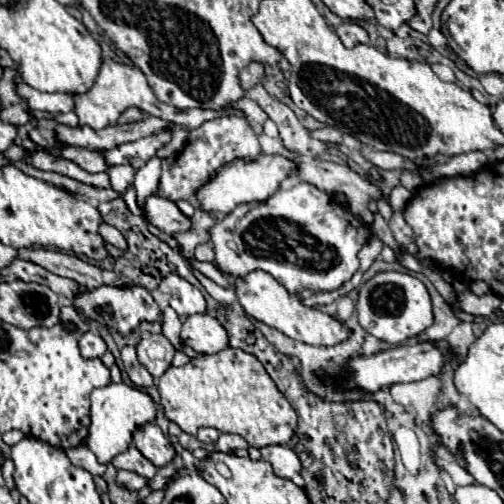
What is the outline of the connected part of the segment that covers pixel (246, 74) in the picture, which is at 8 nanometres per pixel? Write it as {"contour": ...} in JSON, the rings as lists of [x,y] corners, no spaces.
{"contour":[[[252,62],[250,66],[246,66],[246,70],[240,72],[240,84],[244,90],[250,90],[262,80],[262,76],[264,76],[264,66],[258,62]]]}

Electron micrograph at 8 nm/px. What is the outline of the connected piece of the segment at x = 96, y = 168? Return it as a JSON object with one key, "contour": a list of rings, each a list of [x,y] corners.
{"contour":[[[62,146],[62,156],[66,160],[72,160],[80,168],[84,168],[86,172],[106,172],[108,170],[108,164],[106,164],[104,156],[98,154],[98,152],[72,148],[72,146]]]}

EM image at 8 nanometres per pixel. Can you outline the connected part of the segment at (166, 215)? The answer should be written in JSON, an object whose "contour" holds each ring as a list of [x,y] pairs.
{"contour":[[[148,196],[144,202],[144,212],[148,222],[168,234],[178,234],[190,228],[190,218],[186,218],[172,200],[160,196]]]}

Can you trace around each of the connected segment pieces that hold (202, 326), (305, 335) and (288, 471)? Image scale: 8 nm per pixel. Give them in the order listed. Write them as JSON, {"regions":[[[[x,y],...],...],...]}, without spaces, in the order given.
{"regions":[[[[208,314],[188,316],[182,324],[182,342],[200,354],[216,354],[228,346],[228,334],[222,324]]],[[[262,270],[252,272],[246,278],[238,278],[236,280],[236,294],[238,294],[240,306],[244,308],[244,312],[248,316],[284,332],[292,340],[312,344],[312,346],[336,346],[336,344],[348,340],[348,336],[352,334],[350,328],[344,322],[340,322],[338,318],[334,318],[318,308],[302,306],[296,300],[296,296],[290,296],[288,290],[280,282],[276,282],[270,274],[262,272]]],[[[276,444],[276,446],[264,446],[260,452],[262,452],[262,458],[272,464],[272,470],[276,476],[291,478],[288,480],[292,480],[297,486],[305,489],[305,481],[300,471],[302,466],[300,466],[300,460],[292,448]]]]}

